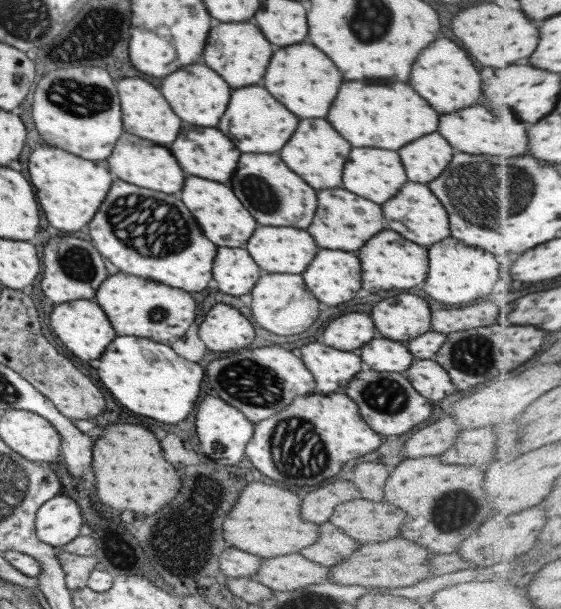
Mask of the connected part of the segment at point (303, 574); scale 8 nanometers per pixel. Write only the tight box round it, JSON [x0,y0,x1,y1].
[251,553,327,592]

